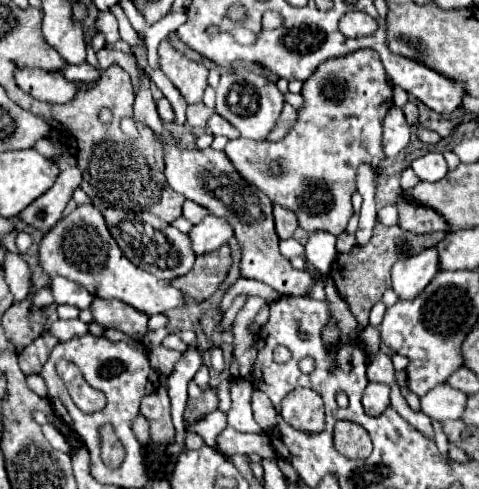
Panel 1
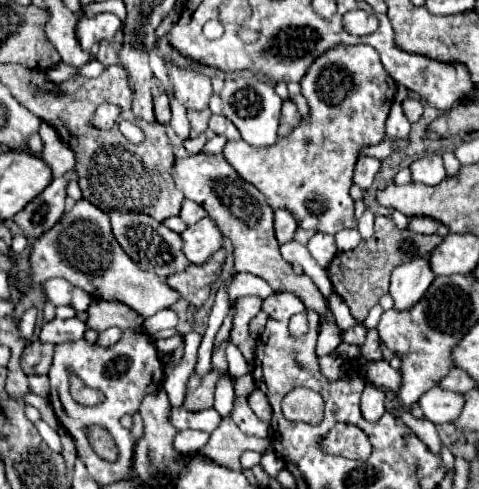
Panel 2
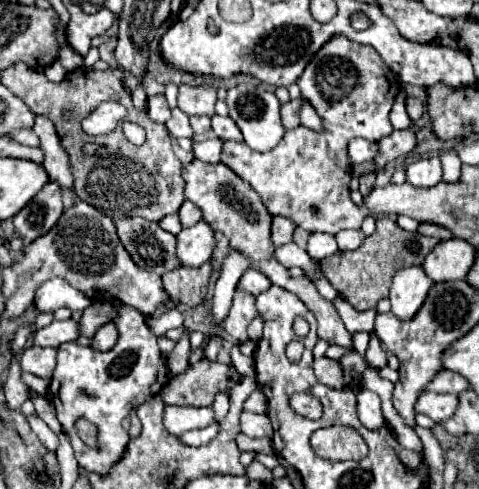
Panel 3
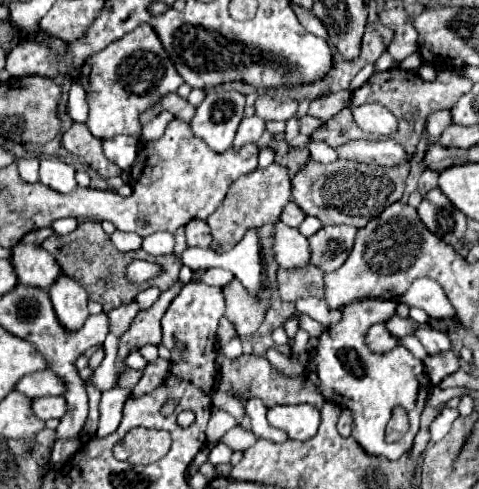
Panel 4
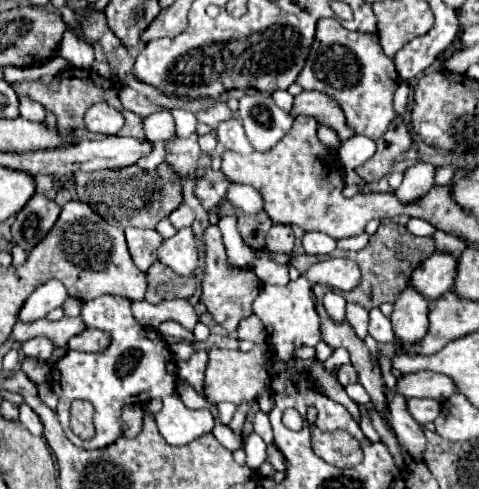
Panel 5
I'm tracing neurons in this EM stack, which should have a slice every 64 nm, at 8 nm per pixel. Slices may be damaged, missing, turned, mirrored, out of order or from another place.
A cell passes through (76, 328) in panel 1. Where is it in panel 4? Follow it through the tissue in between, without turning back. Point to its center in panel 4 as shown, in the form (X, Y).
(435, 342)

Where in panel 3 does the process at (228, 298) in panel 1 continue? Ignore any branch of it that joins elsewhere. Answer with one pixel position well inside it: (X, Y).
(253, 280)

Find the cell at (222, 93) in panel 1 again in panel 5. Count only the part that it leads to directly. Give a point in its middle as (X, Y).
(266, 123)

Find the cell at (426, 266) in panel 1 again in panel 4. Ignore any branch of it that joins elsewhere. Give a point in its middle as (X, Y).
(69, 302)

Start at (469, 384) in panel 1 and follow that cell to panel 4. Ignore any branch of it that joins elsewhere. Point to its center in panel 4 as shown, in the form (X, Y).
(43, 384)

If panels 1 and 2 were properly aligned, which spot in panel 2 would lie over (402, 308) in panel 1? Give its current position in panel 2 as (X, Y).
(402, 308)

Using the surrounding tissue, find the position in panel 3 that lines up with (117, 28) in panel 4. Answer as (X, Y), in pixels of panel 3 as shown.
(361, 28)

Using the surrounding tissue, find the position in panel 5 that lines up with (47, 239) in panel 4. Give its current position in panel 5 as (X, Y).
(431, 239)

